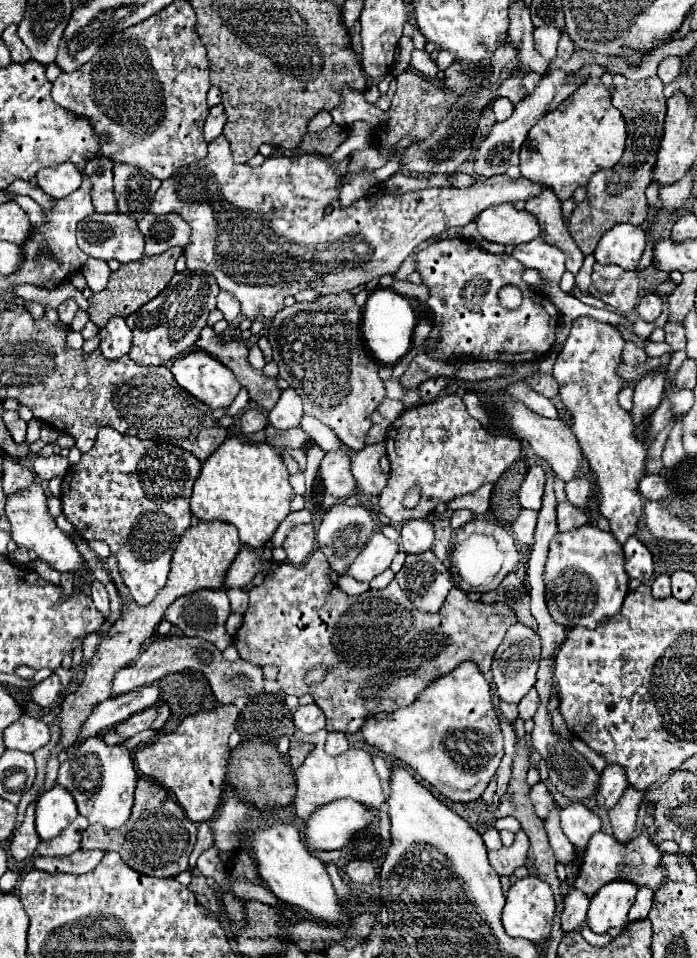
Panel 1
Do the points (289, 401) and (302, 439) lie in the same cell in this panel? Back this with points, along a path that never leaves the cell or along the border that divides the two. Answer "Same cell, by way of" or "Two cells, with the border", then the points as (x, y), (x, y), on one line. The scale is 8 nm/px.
Two cells, with the border (269, 424), (273, 425), (276, 429), (279, 430), (290, 430), (294, 427), (298, 427)

